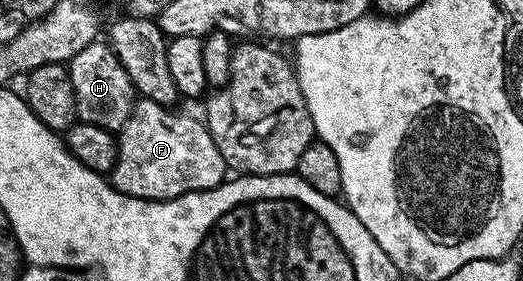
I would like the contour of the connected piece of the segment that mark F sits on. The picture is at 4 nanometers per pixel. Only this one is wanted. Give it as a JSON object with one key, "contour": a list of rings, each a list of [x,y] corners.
{"contour":[[[139,99],[135,103],[132,114],[117,133],[118,157],[112,173],[112,183],[116,190],[145,200],[175,200],[189,192],[215,188],[227,179],[226,163],[205,123],[199,117],[197,120],[194,116],[174,111],[178,110],[151,100]]]}

